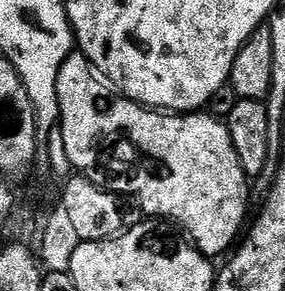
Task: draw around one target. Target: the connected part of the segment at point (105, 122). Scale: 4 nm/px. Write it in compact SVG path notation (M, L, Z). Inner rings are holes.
M80 51L70 53L69 57L63 63L63 67L59 67L59 111L61 112L61 119L59 128L63 135L63 147L67 147L67 159L70 166L74 170L80 171L85 175L93 175L97 169L97 161L101 165L105 165L109 161L109 157L125 157L129 153L128 141L134 145L135 148L141 152L141 165L145 169L125 169L121 173L121 185L129 193L134 193L137 196L137 201L141 204L141 209L153 219L162 219L166 217L169 221L174 221L177 225L182 225L189 234L188 240L196 245L197 250L205 257L210 259L217 259L217 256L228 254L230 250L238 244L239 238L242 236L243 230L247 225L247 218L249 213L249 185L250 182L245 176L243 167L239 163L239 155L235 155L235 147L231 143L231 135L229 134L228 124L224 120L218 119L208 111L198 111L196 113L175 113L169 111L152 111L150 108L138 104L136 101L130 101L128 97L122 95L109 95L111 92L110 86L106 84L100 76L95 75L95 70L89 64L88 58Z

